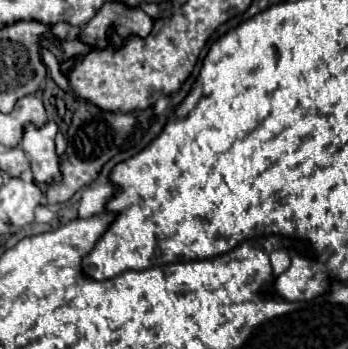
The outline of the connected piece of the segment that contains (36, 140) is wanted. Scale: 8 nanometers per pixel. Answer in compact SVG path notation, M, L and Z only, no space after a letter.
M49 120L41 128L25 126L21 148L29 156L35 182L39 184L61 182L61 168L55 152L55 136L57 136L57 124L53 120Z

